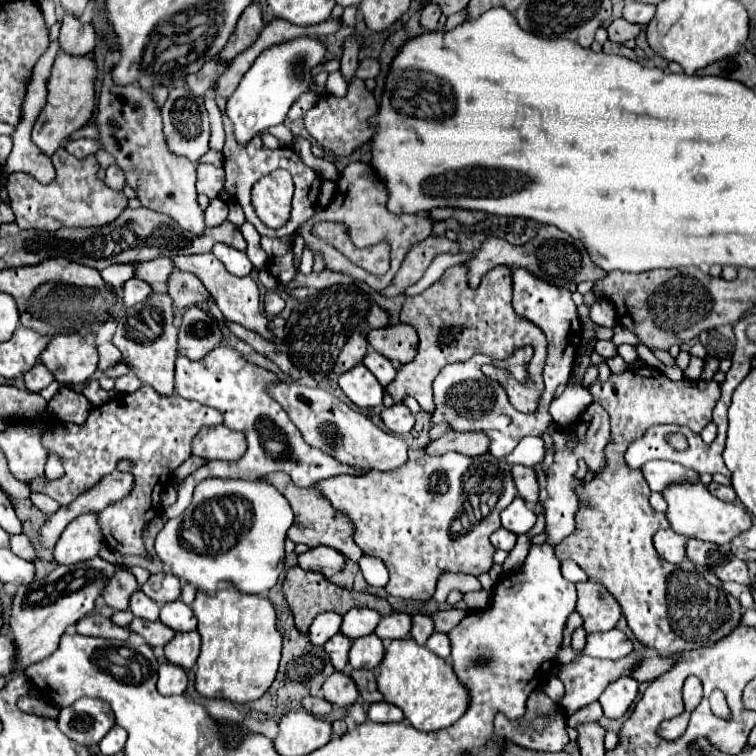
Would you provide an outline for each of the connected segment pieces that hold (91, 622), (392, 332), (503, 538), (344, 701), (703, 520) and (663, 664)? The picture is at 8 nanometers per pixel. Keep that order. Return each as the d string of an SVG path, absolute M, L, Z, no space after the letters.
M88 615L76 623L76 631L80 635L90 635L90 637L104 637L104 639L118 639L118 641L128 641L130 629L120 627L112 623L110 619L102 615Z
M404 323L372 329L368 333L368 343L374 351L398 363L410 363L418 351L418 335L414 327Z
M498 529L498 531L494 531L494 533L492 533L490 541L492 541L492 545L494 545L496 549L512 551L512 547L516 545L516 535L514 535L514 533L510 533L510 531L506 531L506 529Z
M334 671L324 687L322 687L322 693L324 693L324 699L334 703L334 705L340 705L340 707L350 707L352 703L358 701L360 693L356 689L356 683L352 681L350 675L342 673L342 671Z
M694 481L672 483L670 487L666 487L666 491L662 491L662 497L668 503L666 519L670 523L670 529L688 539L702 539L702 541L724 545L724 543L730 543L736 535L740 535L752 525L752 519L742 505L720 501L700 481L698 483Z
M652 655L652 657L644 657L640 663L638 663L638 667L634 669L634 673L632 673L632 677L636 679L636 681L654 681L656 677L660 677L664 671L668 671L670 667L672 667L672 663L674 663L674 659L676 657L668 657L668 659L662 659L662 657L658 657L658 655Z

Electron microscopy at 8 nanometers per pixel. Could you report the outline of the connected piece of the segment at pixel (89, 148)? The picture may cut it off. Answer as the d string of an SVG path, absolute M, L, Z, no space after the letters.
M76 139L76 141L68 141L64 149L66 149L70 155L82 159L82 157L86 157L86 155L96 153L100 147L98 147L96 139Z

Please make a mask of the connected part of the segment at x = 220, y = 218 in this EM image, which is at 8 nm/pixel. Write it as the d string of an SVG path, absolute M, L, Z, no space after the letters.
M212 199L208 209L206 209L206 227L218 227L226 221L228 217L228 207L222 199Z

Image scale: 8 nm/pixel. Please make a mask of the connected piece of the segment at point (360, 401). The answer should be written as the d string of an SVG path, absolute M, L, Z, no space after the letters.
M362 363L352 367L350 371L342 373L338 383L340 383L340 389L348 395L348 399L356 407L374 409L374 407L382 405L384 389L378 383L378 379Z

